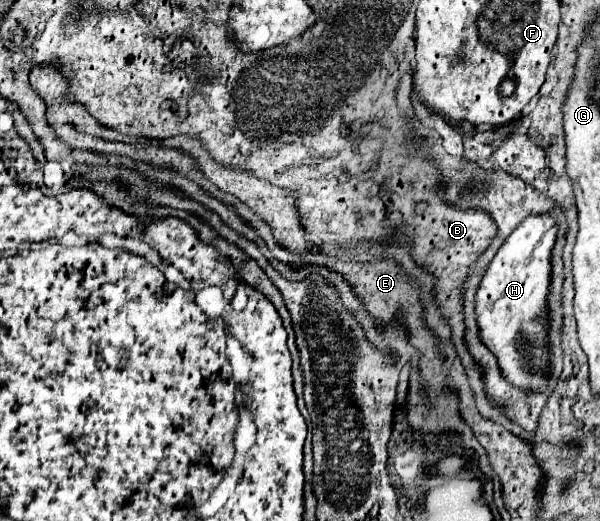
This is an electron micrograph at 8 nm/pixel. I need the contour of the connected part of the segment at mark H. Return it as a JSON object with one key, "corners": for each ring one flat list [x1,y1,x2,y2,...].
{"corners":[[529,216,519,228,513,230,513,234,499,248,475,296,475,310,477,310,477,324,481,330,481,338,491,348,491,352,495,352,503,376,519,388,545,390,545,380,543,380,547,372,545,316,547,316,547,292,549,292,549,270,551,270,549,258,551,258,551,248,555,244,555,234,557,234,555,222,549,216]]}

